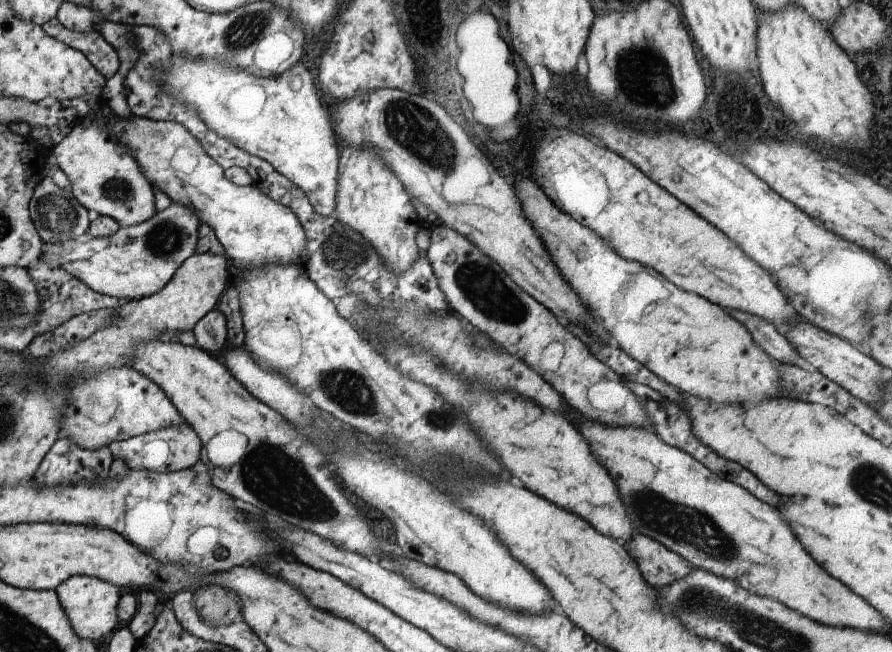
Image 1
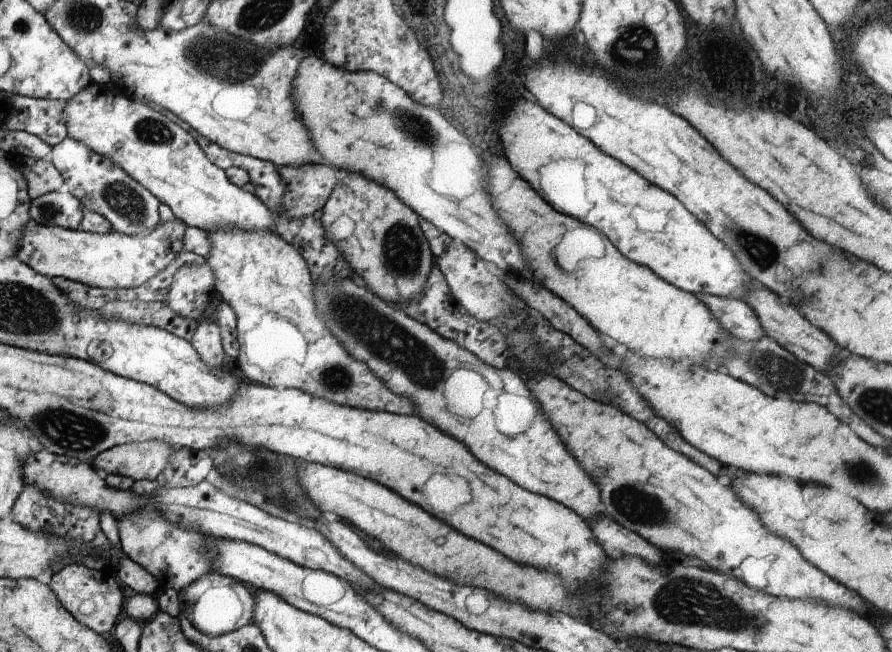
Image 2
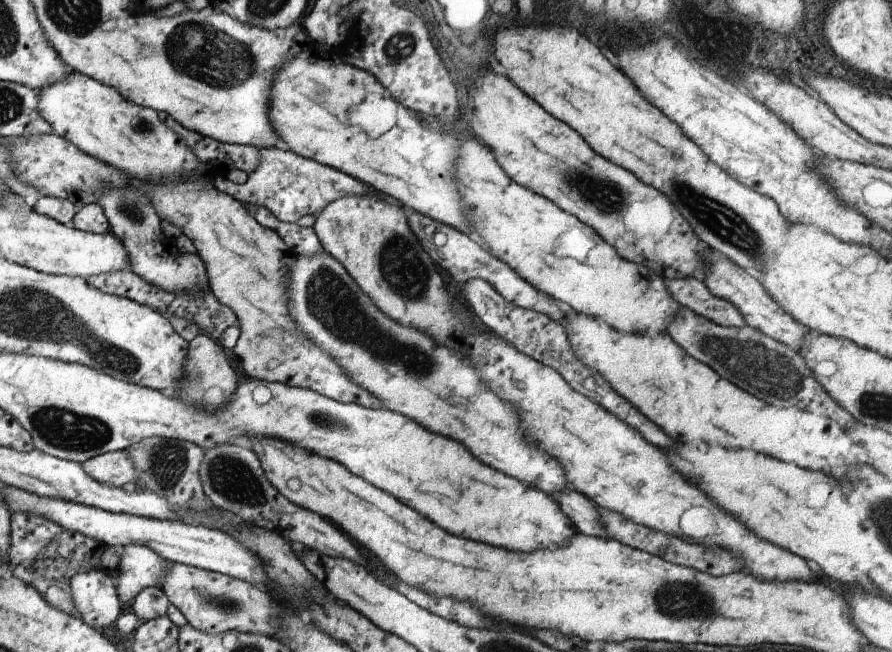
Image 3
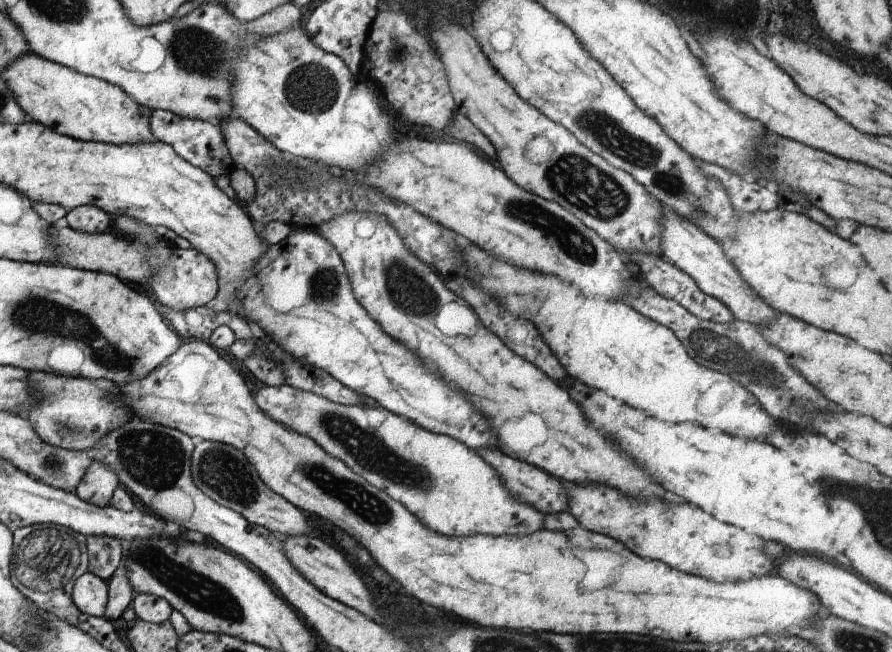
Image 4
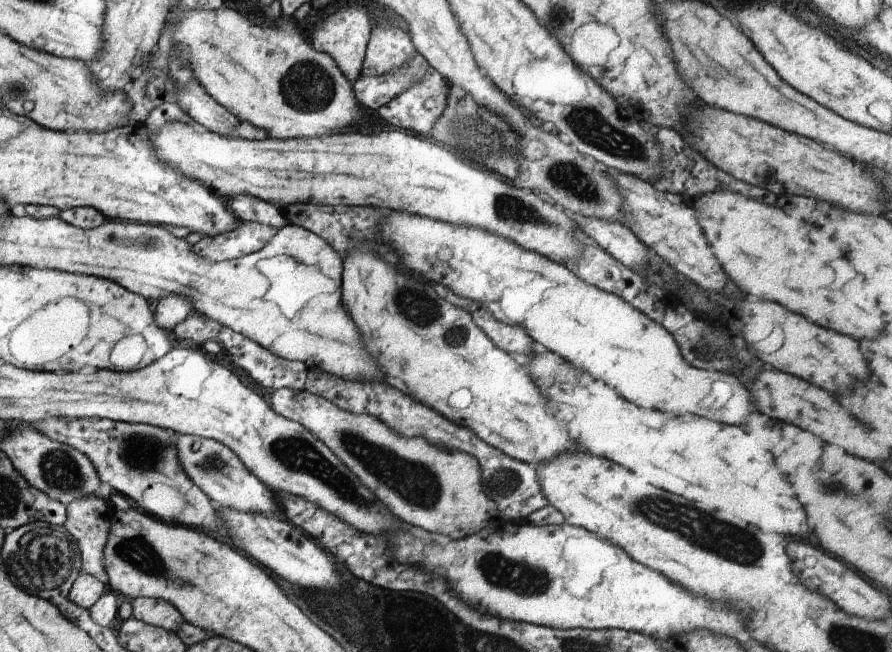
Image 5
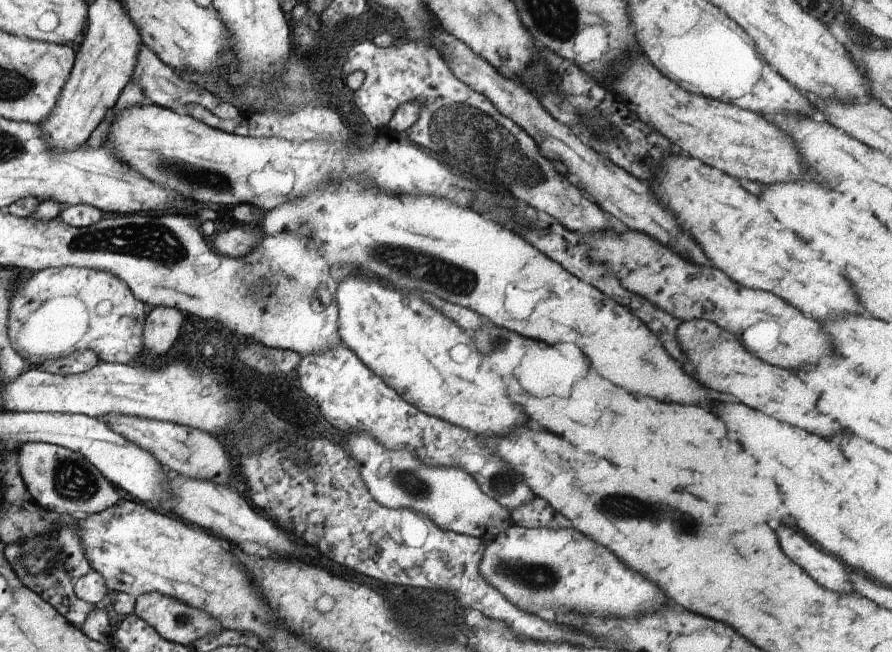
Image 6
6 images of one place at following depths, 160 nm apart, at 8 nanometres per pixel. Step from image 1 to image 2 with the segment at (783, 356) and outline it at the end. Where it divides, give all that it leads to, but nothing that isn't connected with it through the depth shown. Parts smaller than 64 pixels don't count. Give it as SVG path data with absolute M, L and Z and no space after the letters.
M708 293L695 295L719 321L720 327L725 328L731 336L742 341L757 341L764 335L756 314L752 308L746 305L744 300Z

